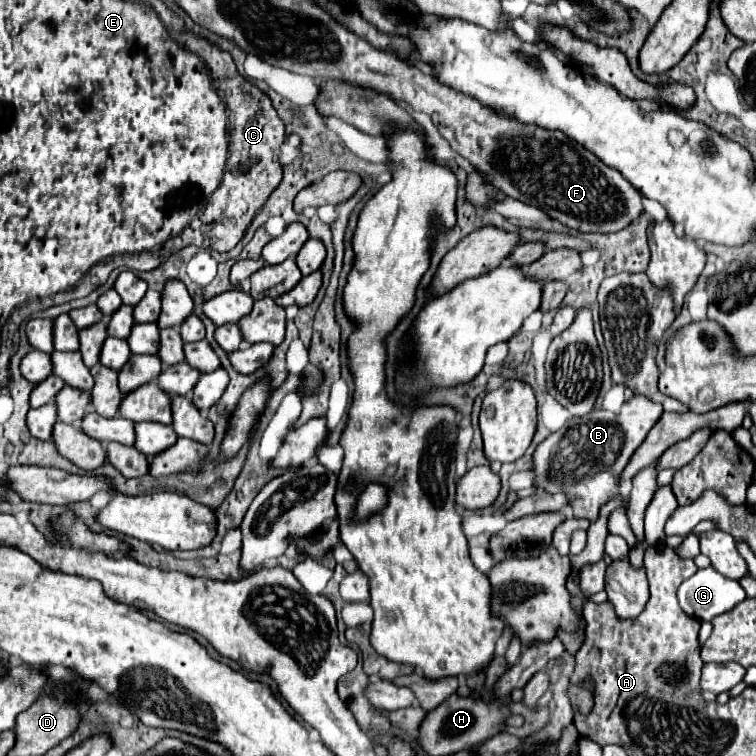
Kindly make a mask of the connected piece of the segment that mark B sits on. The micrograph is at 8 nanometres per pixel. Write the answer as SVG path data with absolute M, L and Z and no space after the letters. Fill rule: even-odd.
M634 395L622 405L620 413L590 411L584 417L572 417L560 431L548 435L536 447L532 455L536 489L568 493L572 497L572 515L596 521L600 505L620 495L620 473L660 415L662 405L648 401L644 395Z

